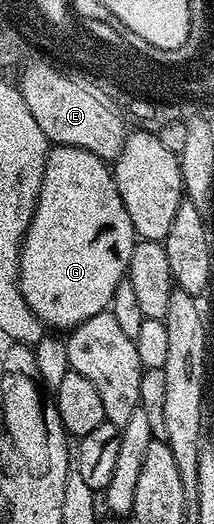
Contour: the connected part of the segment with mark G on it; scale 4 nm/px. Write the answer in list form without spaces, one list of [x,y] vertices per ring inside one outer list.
[[[65,144],[53,147],[44,167],[40,197],[32,221],[20,244],[22,298],[26,298],[30,310],[34,310],[36,317],[49,329],[77,328],[86,322],[86,318],[94,318],[94,314],[111,305],[118,282],[125,279],[137,239],[130,214],[126,214],[126,206],[122,206],[111,167],[100,157],[90,154],[90,150]]]

